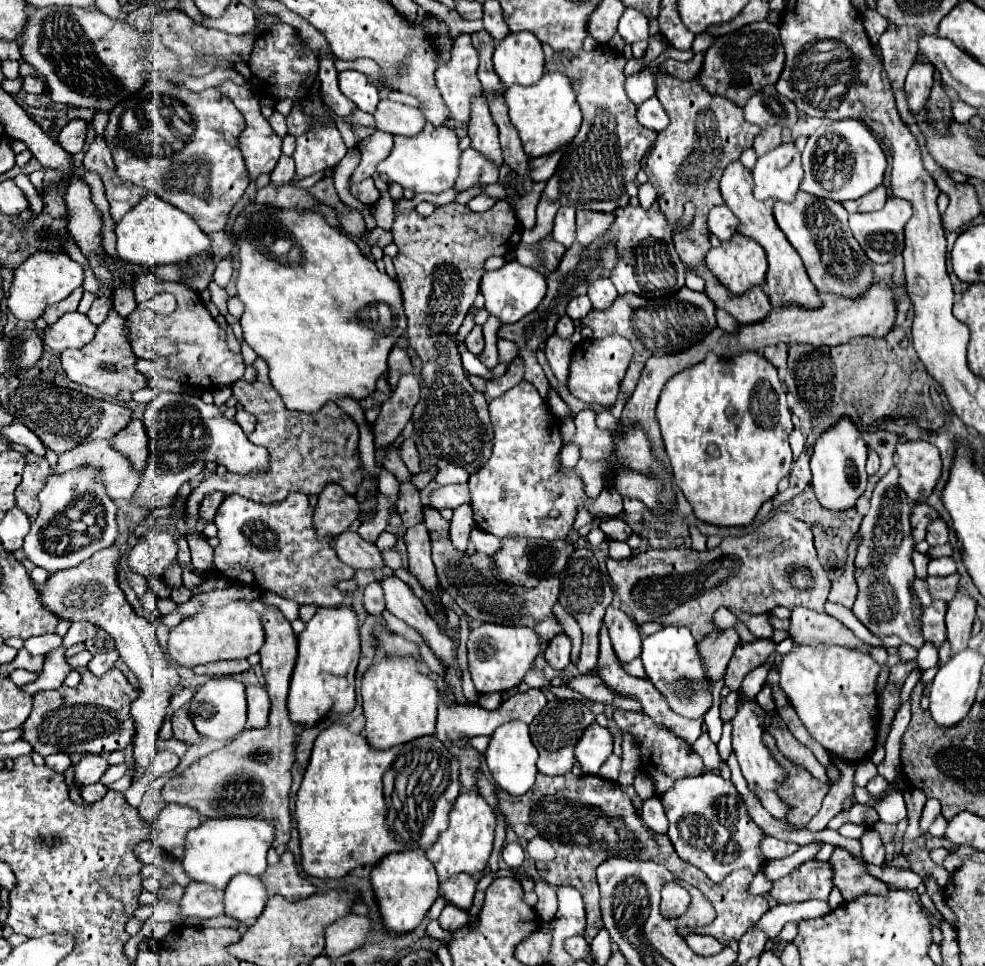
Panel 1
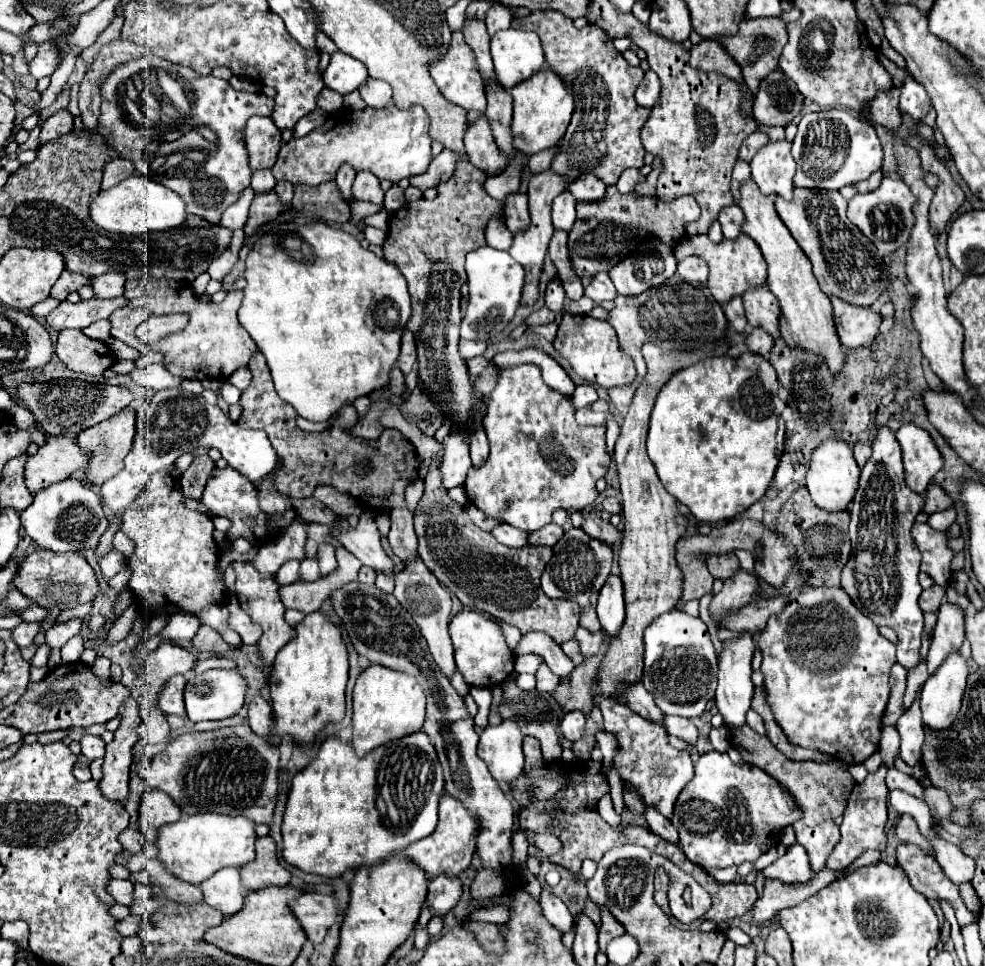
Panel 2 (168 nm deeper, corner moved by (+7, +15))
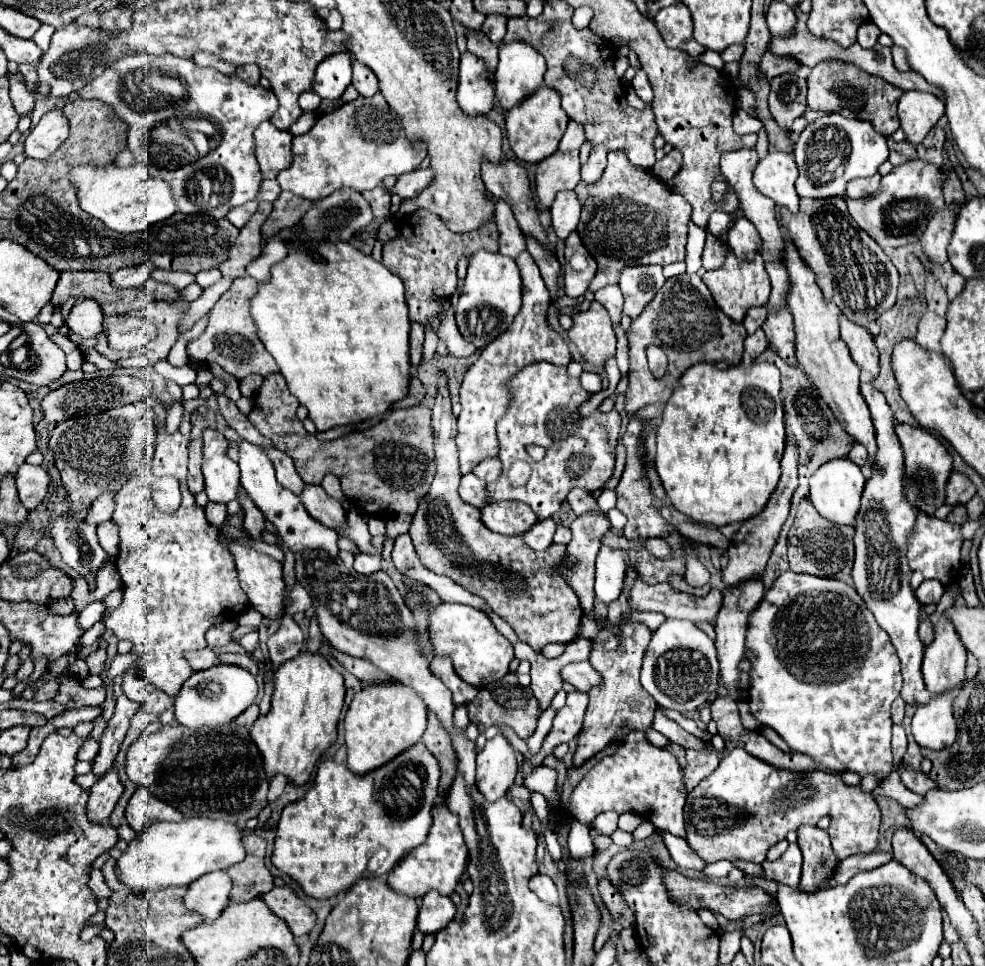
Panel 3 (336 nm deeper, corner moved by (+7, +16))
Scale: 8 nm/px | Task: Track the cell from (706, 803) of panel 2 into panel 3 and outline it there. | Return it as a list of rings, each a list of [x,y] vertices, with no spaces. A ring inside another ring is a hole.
[[[735,748],[727,752],[719,766],[709,774],[709,778],[701,780],[693,792],[687,794],[685,802],[685,830],[689,846],[707,862],[717,860],[745,860],[761,864],[771,846],[787,836],[789,830],[797,830],[801,824],[817,824],[823,816],[831,816],[831,824],[827,828],[833,844],[833,852],[837,860],[845,860],[853,854],[869,854],[879,846],[879,826],[881,826],[881,810],[871,792],[863,792],[861,786],[847,786],[837,776],[825,774],[821,770],[815,772],[789,772],[773,768],[755,756],[747,754],[743,748]]]

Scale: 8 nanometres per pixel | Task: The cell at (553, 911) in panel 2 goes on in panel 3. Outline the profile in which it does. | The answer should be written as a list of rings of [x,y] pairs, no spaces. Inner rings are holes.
[[[535,874],[533,880],[529,882],[529,888],[541,898],[545,900],[547,904],[559,904],[559,898],[557,898],[557,886],[553,884],[553,880],[545,874]]]

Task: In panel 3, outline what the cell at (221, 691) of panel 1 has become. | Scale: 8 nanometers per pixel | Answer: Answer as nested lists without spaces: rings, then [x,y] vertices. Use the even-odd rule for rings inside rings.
[[[217,664],[213,668],[193,672],[193,676],[189,676],[189,680],[183,684],[181,692],[175,698],[175,720],[187,728],[221,726],[249,708],[255,702],[255,696],[257,680],[251,672],[231,664]]]

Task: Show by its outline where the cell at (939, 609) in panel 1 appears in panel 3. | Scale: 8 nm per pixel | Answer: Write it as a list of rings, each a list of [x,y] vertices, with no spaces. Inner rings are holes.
[[[925,580],[917,590],[915,590],[915,596],[921,604],[939,604],[941,596],[945,592],[945,586],[937,580]]]

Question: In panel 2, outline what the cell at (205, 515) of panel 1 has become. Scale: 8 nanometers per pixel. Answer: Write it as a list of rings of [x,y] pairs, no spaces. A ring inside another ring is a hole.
[[[199,455],[193,459],[189,469],[181,475],[181,489],[189,499],[201,499],[205,489],[205,481],[209,479],[209,471],[213,471],[215,463],[209,455]]]

